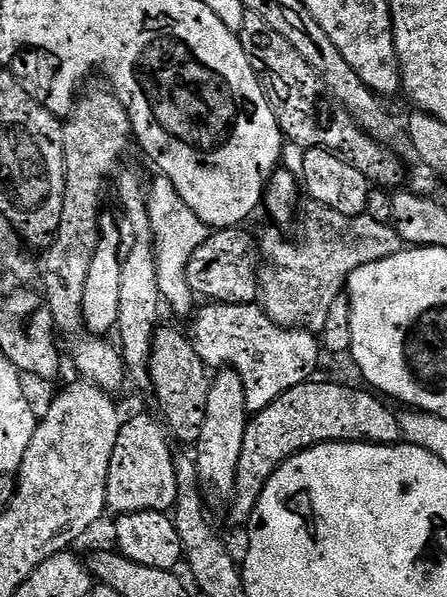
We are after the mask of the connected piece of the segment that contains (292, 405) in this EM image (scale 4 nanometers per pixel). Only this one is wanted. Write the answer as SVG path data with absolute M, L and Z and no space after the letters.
M306 382L287 390L287 394L250 419L245 428L243 454L237 467L237 486L231 500L235 519L248 521L273 472L299 452L306 452L317 444L396 444L402 439L398 413L393 413L380 395L364 387L344 388L341 384L317 383Z

